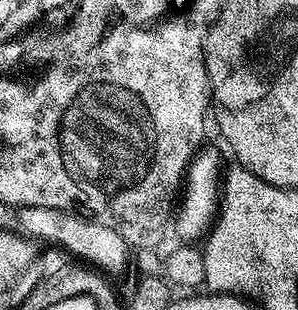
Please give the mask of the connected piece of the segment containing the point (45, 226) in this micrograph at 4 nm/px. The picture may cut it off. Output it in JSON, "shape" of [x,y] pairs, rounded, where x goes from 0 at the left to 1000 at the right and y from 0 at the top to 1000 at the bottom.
{"shape":[[[67,668],[57,690],[64,690],[67,719],[60,729],[94,761],[124,777],[148,771],[158,790],[201,784],[218,806],[242,810],[255,823],[248,826],[255,839],[275,842],[282,852],[302,855],[362,890],[399,887],[426,861],[426,819],[433,819],[426,781],[413,774],[406,752],[393,752],[352,726],[326,726],[295,713],[275,690],[242,687],[235,677]]]}

